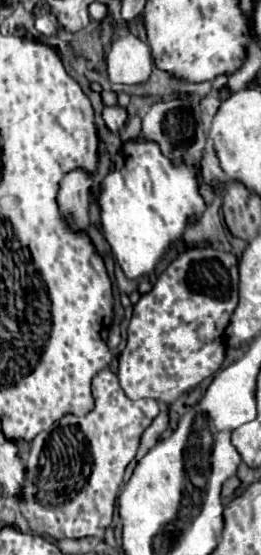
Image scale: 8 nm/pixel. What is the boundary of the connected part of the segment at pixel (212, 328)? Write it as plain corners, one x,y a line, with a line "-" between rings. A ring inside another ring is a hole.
189,248
159,276
151,292
133,306
127,346
119,354
119,382
131,400
155,398
171,404
213,376
225,360
223,330
237,306
239,260
217,248

